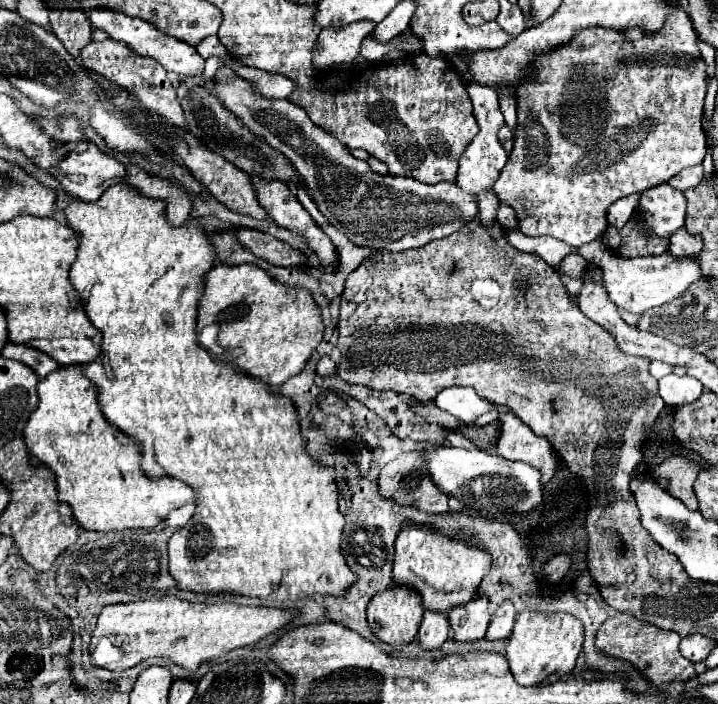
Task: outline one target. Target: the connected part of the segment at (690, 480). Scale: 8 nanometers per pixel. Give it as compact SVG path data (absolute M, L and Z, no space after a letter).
M670 457L652 471L652 479L666 479L666 491L672 497L680 499L688 509L698 509L698 501L692 489L698 471L700 469L686 457Z

